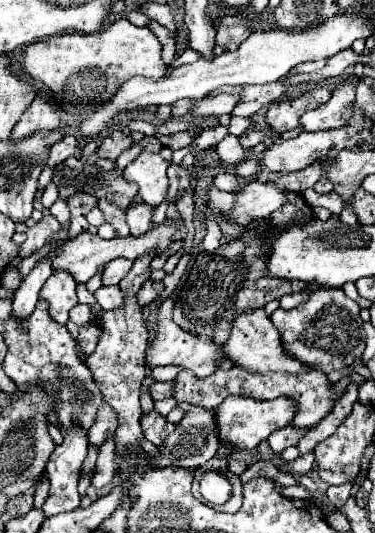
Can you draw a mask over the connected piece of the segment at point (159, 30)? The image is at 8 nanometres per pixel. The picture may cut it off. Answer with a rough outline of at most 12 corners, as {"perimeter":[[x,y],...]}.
{"perimeter":[[156,20],[148,28],[162,44],[162,58],[172,64],[176,54],[176,34],[160,26]]}

